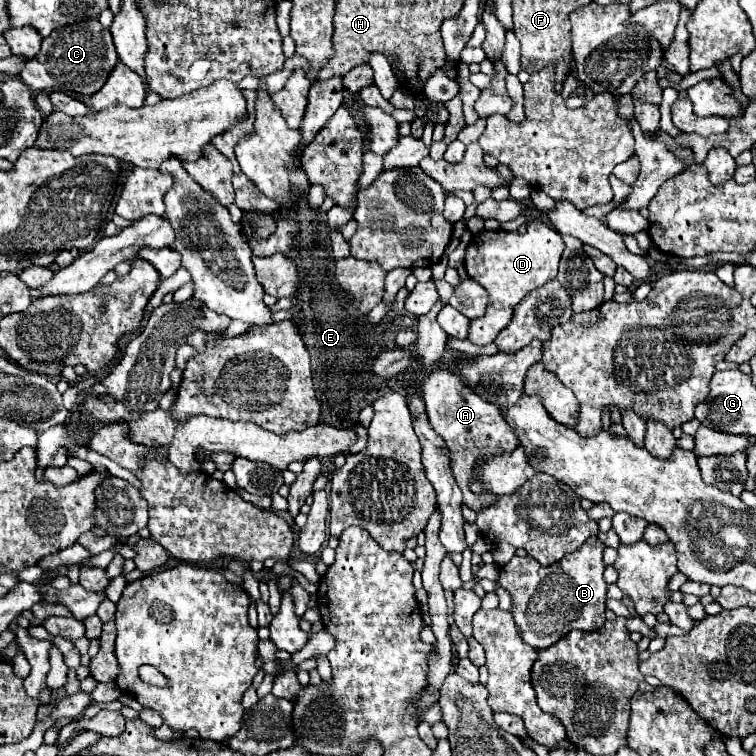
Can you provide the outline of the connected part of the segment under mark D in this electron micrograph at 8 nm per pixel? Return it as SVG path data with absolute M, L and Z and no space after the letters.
M530 221L528 223L528 231L522 235L522 233L508 233L508 231L482 231L478 235L474 235L474 239L470 241L468 245L468 251L466 251L466 271L468 271L468 277L474 279L476 283L480 283L486 291L488 291L488 307L486 307L486 313L478 319L472 319L470 321L470 329L468 329L468 339L474 343L474 345L488 345L496 339L496 335L506 329L510 325L510 319L512 319L512 311L514 307L536 287L544 285L546 281L554 279L556 273L558 273L558 263L562 259L562 251L564 251L564 241L560 237L558 231L554 231L550 225L542 223L542 221Z

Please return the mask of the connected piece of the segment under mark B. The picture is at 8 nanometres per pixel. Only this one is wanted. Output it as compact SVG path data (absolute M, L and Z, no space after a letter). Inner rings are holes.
M592 537L578 551L566 555L554 565L542 567L534 557L514 557L500 571L500 587L512 595L514 621L522 633L522 639L536 647L546 649L560 641L568 631L582 629L594 631L604 625L606 609L606 581L602 577L604 543Z

